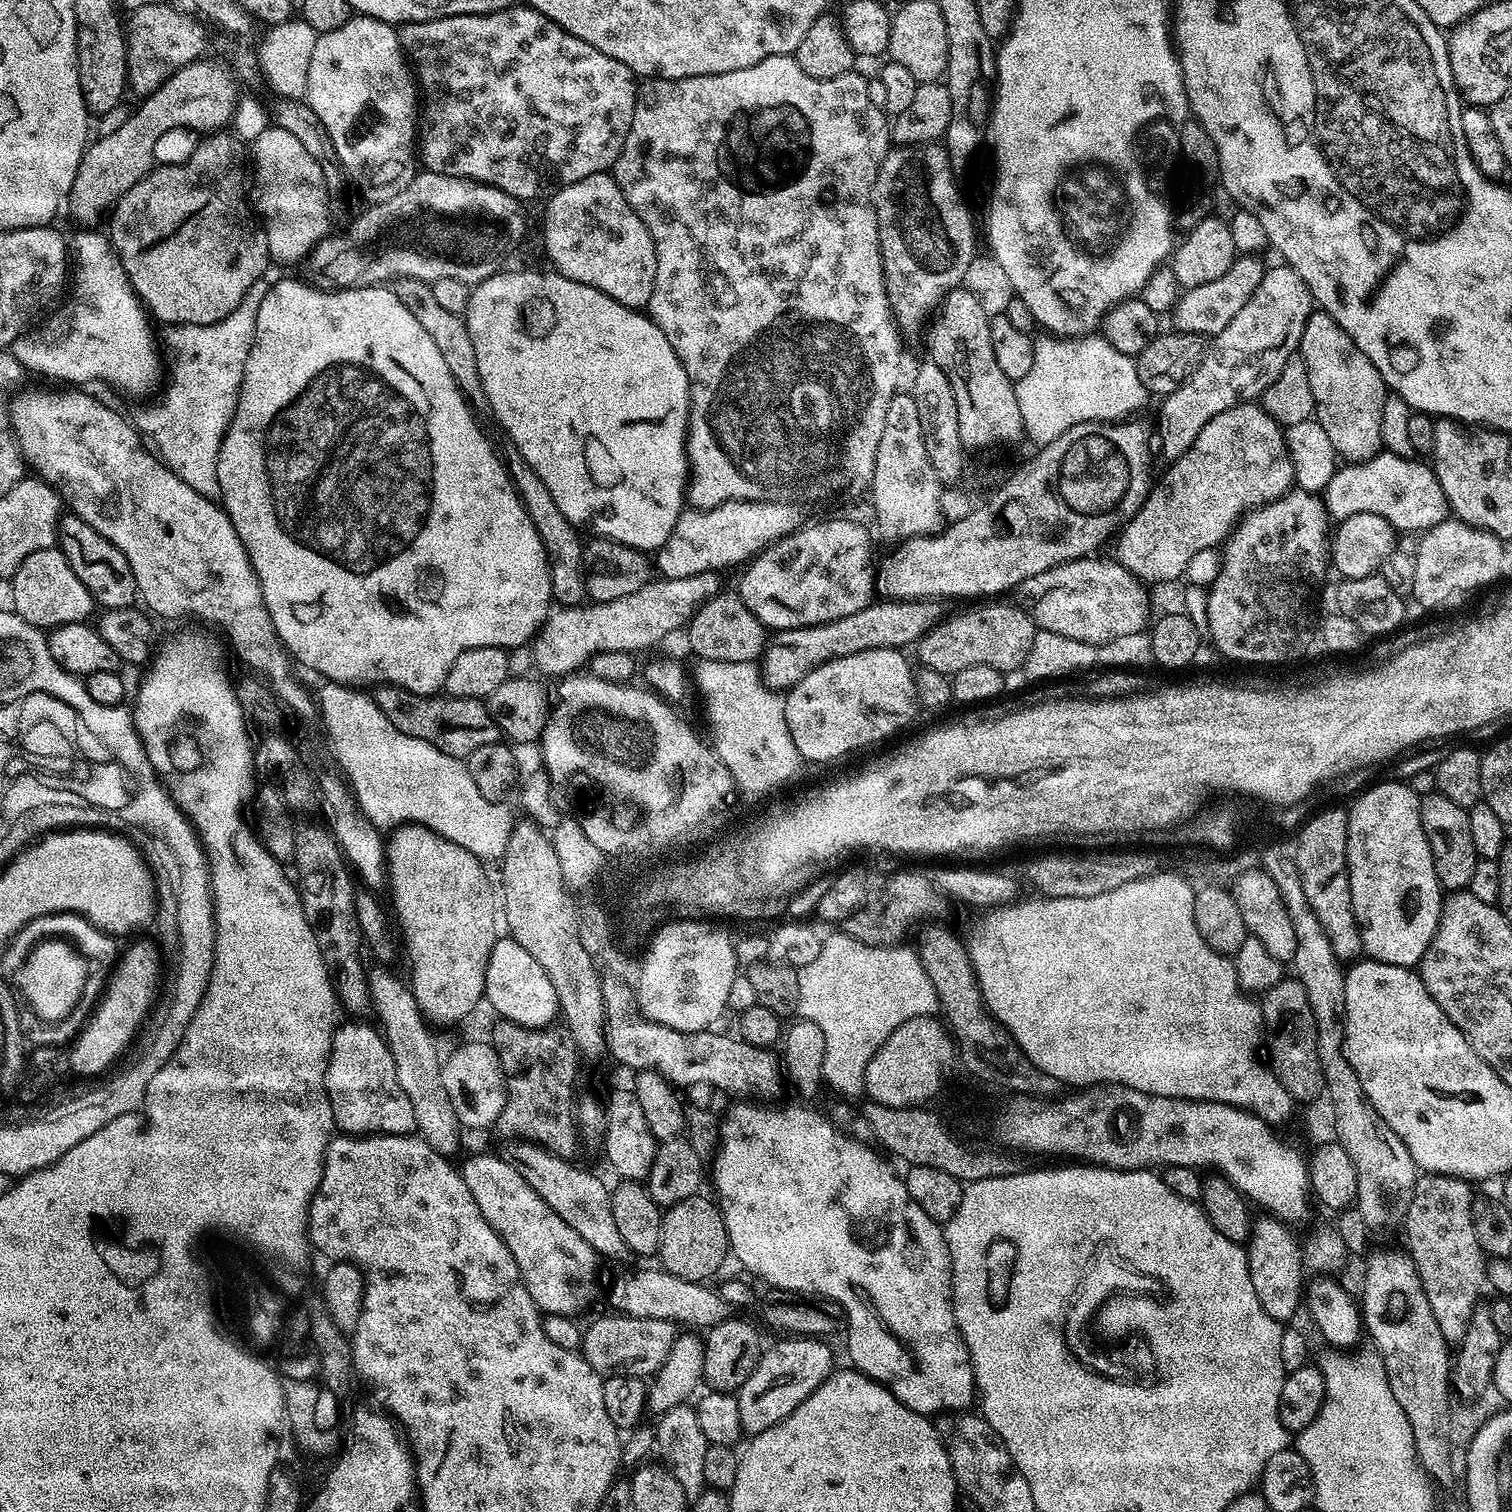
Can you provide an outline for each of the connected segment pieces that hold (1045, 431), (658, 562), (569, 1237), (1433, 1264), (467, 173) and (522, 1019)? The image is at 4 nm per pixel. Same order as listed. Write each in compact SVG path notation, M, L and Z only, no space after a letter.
M1093 334L1079 338L1042 338L1036 340L1034 350L1034 366L1030 366L1026 378L1015 381L1018 410L1022 414L1023 431L1041 445L1050 443L1066 430L1079 424L1093 422L1120 422L1131 412L1136 412L1147 400L1150 393L1144 388L1138 376L1136 361L1131 356L1114 350L1114 346L1103 335Z
M727 500L726 503L719 504L717 508L685 510L681 512L670 538L666 538L666 542L655 553L655 571L663 579L673 580L674 578L690 578L694 574L703 572L725 570L724 568L730 564L738 564L742 560L743 562L749 561L756 553L778 540L783 540L785 536L792 535L805 523L800 508L801 505L796 502Z
M503 1155L468 1156L458 1171L470 1194L474 1194L482 1218L490 1222L502 1242L506 1242L510 1254L514 1254L526 1290L541 1313L569 1317L576 1314L584 1300L584 1288L580 1284L587 1280L594 1259L592 1247L580 1237L578 1230L566 1226Z
M1436 1173L1419 1175L1412 1188L1407 1214L1402 1221L1402 1229L1404 1228L1408 1244L1407 1253L1418 1270L1419 1280L1426 1292L1434 1318L1437 1319L1438 1328L1450 1344L1458 1344L1465 1336L1469 1322L1478 1308L1476 1302L1487 1285L1486 1267L1488 1264L1477 1240L1477 1232L1474 1230L1474 1199L1472 1200L1471 1188L1473 1187L1469 1181L1457 1176Z
M513 6L469 16L443 16L437 20L403 25L399 33L400 45L414 69L418 88L422 93L422 115L418 120L418 156L427 171L477 180L494 186L521 202L527 202L534 199L544 187L555 190L565 184L582 182L582 178L590 178L590 174L608 172L615 164L618 154L622 154L626 146L626 134L630 134L630 122L634 122L638 95L637 77L622 62L602 54L602 50L594 50L590 42L574 38L574 34L562 30L562 26L550 22L550 18L546 18L538 10L530 6Z
M511 938L497 939L494 950L490 950L484 998L494 1006L497 1017L509 1020L511 1024L521 1024L523 1028L549 1027L553 1023L552 1015L558 1012L554 986L550 986L546 970L542 970L534 957Z

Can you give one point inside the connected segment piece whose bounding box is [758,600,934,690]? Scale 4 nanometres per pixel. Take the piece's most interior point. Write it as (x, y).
(790, 654)

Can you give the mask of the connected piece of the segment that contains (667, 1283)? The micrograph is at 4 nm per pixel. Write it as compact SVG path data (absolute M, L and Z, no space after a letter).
M659 1267L644 1268L641 1272L628 1272L612 1284L608 1300L617 1313L636 1319L662 1319L672 1321L676 1326L685 1324L688 1330L707 1330L718 1326L718 1322L733 1315L733 1305L728 1304L707 1283L683 1280Z

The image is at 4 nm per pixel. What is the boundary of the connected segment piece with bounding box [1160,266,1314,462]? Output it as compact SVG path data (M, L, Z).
M1269 267L1265 271L1264 278L1250 302L1246 302L1246 306L1242 306L1242 310L1234 314L1230 326L1226 326L1226 330L1219 332L1211 341L1191 376L1172 393L1163 397L1164 405L1160 408L1160 452L1165 456L1165 461L1177 460L1194 442L1194 438L1198 438L1198 430L1202 430L1202 426L1206 426L1210 418L1218 418L1222 410L1230 410L1235 404L1252 402L1263 397L1270 382L1278 378L1282 366L1286 366L1286 362L1293 359L1294 353L1299 349L1302 330L1314 311L1314 301L1306 282L1302 282L1294 269L1279 267Z

